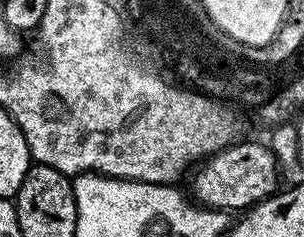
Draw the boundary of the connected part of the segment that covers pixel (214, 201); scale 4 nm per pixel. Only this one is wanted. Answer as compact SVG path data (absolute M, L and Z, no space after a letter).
M241 141L219 151L197 166L191 176L193 198L213 210L237 211L255 206L276 193L280 182L279 163L267 144Z

